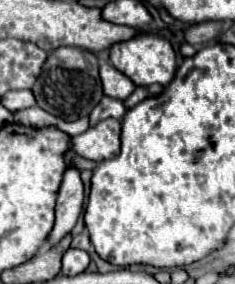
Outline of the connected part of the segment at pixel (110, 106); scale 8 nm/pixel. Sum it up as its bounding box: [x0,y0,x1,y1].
[90,96,126,126]

